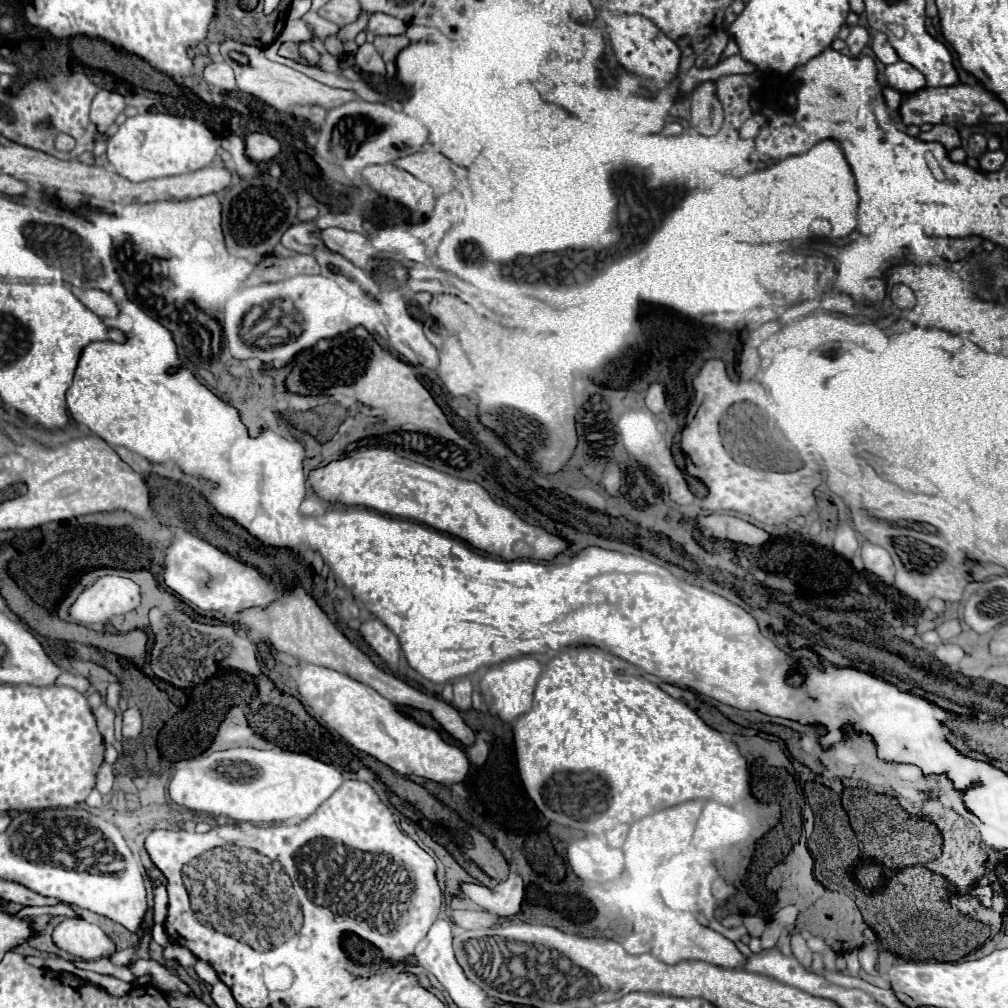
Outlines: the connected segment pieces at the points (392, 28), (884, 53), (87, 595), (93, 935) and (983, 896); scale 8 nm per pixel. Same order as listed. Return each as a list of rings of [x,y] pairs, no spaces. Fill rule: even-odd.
[[[372,13],[368,17],[366,29],[374,35],[402,35],[406,31],[406,23],[386,13]]]
[[[876,33],[872,39],[872,51],[874,55],[884,63],[884,65],[892,65],[898,61],[896,51],[892,49],[892,45],[888,43],[888,37],[884,33]]]
[[[106,575],[84,589],[70,607],[70,617],[78,623],[100,623],[114,615],[128,613],[140,605],[140,587],[124,577]]]
[[[66,917],[54,927],[52,939],[60,949],[78,959],[98,959],[116,951],[112,939],[98,925],[88,923],[86,919]]]
[[[982,877],[982,879],[978,879],[978,883],[970,889],[970,893],[978,899],[978,901],[982,901],[986,907],[990,907],[990,899],[992,899],[992,889],[990,889],[990,883]]]

